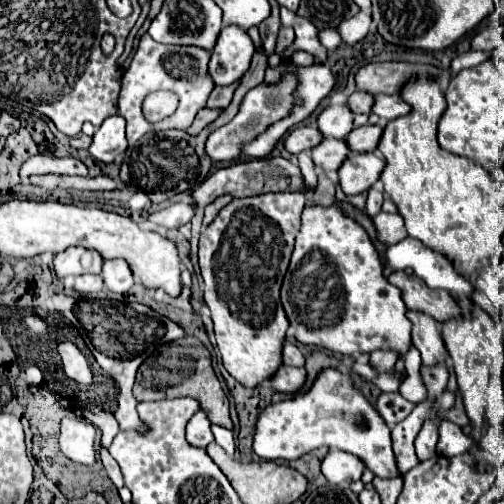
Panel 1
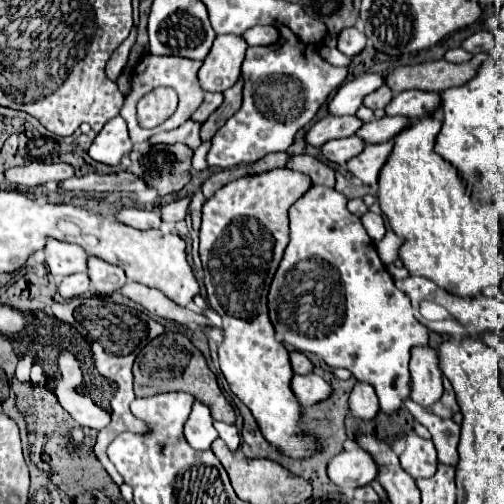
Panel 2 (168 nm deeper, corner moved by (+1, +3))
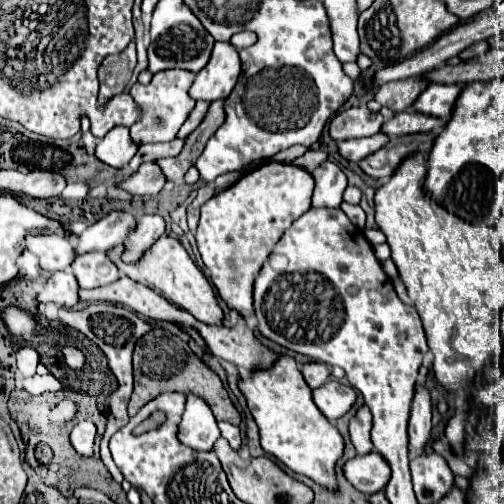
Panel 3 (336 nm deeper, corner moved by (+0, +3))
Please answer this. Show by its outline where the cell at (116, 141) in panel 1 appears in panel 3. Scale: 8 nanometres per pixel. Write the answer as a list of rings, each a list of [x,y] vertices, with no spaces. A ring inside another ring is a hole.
[[[126,126],[112,128],[96,146],[96,158],[112,168],[126,166],[134,154],[136,154],[136,146]]]

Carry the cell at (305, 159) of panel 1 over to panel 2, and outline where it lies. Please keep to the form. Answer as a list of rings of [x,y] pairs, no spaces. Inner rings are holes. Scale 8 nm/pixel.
[[[311,186],[289,210],[289,218],[291,218],[291,242],[289,246],[285,248],[285,254],[283,254],[283,260],[281,260],[281,266],[273,278],[273,286],[269,290],[269,316],[273,318],[273,326],[277,330],[277,340],[297,348],[299,352],[311,352],[315,356],[319,356],[325,364],[333,366],[333,368],[349,368],[351,374],[357,378],[357,380],[365,380],[369,382],[375,392],[377,392],[377,398],[379,398],[379,406],[385,414],[395,414],[403,408],[403,400],[405,396],[409,396],[409,350],[413,346],[419,346],[419,344],[427,344],[427,328],[415,320],[413,312],[411,312],[411,300],[405,292],[401,292],[391,274],[385,270],[385,266],[381,264],[379,256],[377,256],[377,250],[373,246],[373,240],[369,238],[369,234],[365,232],[363,228],[363,222],[361,218],[357,218],[355,214],[351,214],[347,210],[347,198],[343,194],[337,192],[335,189],[331,189],[325,186]]]

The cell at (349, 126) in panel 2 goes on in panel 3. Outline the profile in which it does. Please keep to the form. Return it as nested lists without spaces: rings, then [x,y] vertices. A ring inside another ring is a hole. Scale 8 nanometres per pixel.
[[[366,106],[350,108],[338,112],[330,120],[330,136],[334,140],[350,140],[378,134],[384,124],[384,116],[380,112],[372,112]]]

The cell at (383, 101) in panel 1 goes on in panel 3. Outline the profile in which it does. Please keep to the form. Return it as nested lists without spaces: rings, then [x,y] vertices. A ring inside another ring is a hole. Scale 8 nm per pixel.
[[[430,84],[418,96],[414,108],[422,114],[430,114],[430,116],[448,120],[452,116],[452,108],[456,104],[460,90],[462,90],[462,86],[458,86],[458,84]]]

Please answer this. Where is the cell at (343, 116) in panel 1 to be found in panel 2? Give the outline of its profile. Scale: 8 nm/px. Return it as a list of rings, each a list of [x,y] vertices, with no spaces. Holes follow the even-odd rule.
[[[363,74],[361,78],[355,78],[351,82],[345,82],[333,100],[327,104],[327,110],[331,116],[353,116],[357,108],[363,104],[363,98],[383,86],[381,74]]]

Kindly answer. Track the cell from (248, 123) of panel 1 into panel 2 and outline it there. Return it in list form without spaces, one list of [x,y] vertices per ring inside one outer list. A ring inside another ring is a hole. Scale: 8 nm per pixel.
[[[211,140],[203,142],[203,144],[195,150],[195,154],[193,154],[193,172],[201,172],[201,170],[207,168],[207,152],[209,152],[209,144],[211,144]]]

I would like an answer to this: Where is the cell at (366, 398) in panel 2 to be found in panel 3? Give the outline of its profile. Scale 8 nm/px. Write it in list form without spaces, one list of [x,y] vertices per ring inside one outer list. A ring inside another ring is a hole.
[[[362,406],[356,412],[356,418],[350,420],[350,440],[358,454],[372,452],[374,446],[370,442],[370,430],[372,430],[372,414],[370,414],[368,406]]]

